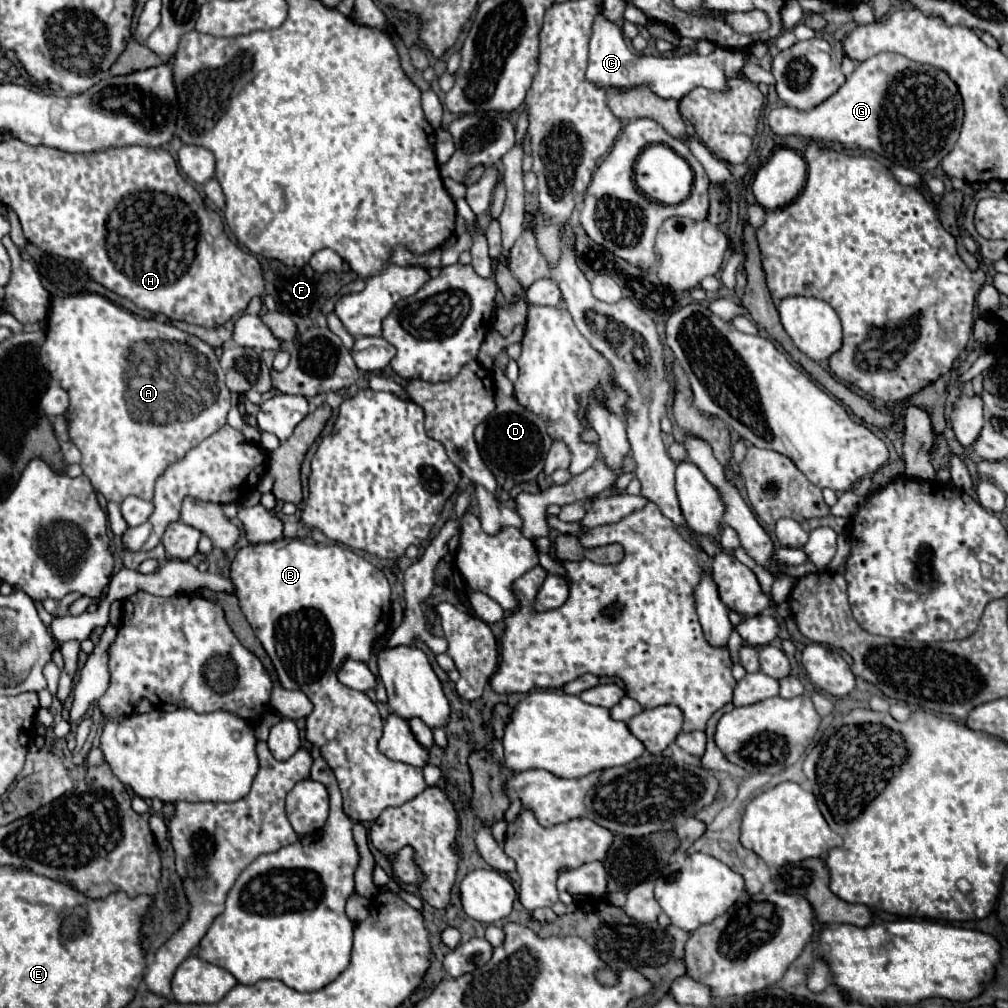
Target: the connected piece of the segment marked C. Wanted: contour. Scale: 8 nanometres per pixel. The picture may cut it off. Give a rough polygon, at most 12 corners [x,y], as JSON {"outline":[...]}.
{"outline":[[603,5],[589,43],[587,81],[649,85],[681,99],[727,91],[745,57],[717,47],[701,57],[635,55]]}

